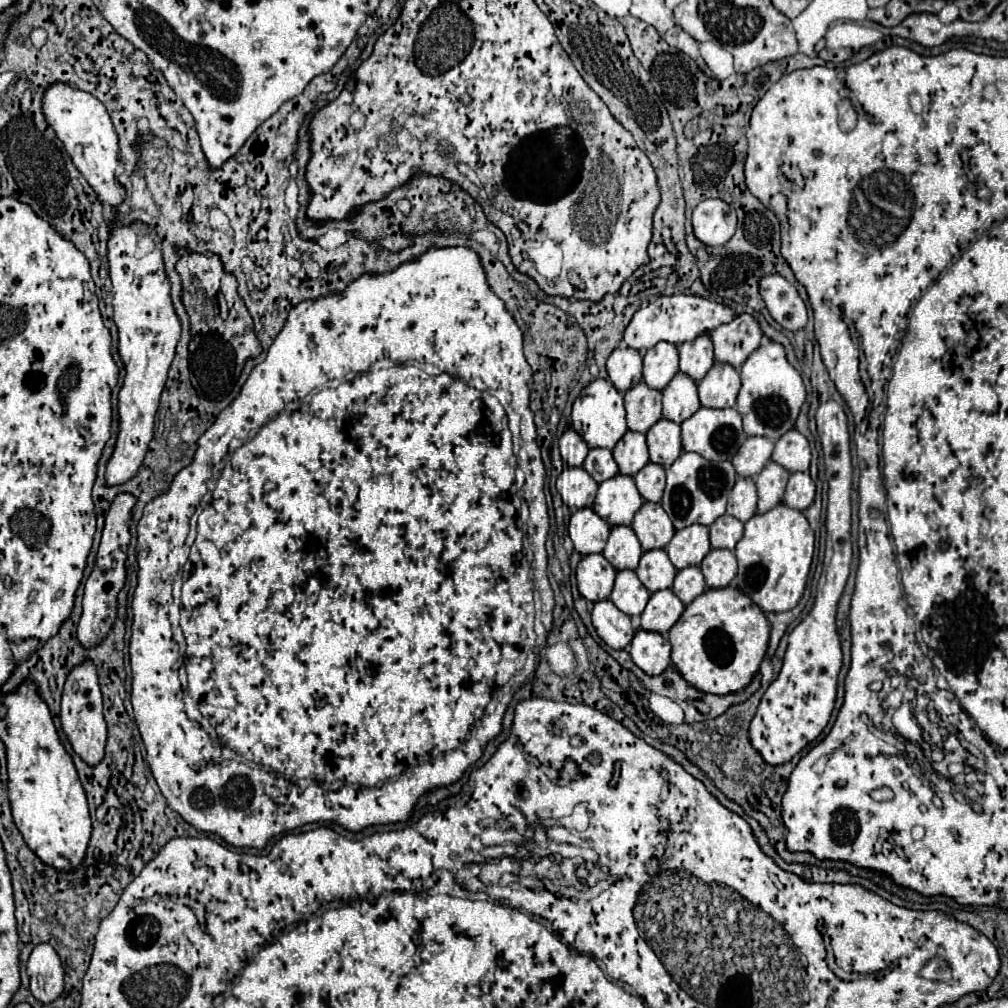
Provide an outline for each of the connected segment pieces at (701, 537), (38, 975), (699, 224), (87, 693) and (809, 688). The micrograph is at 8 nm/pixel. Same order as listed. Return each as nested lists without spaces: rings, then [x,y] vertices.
[[[694,523],[692,527],[684,527],[674,533],[666,547],[666,553],[676,569],[684,569],[690,565],[698,565],[710,549],[708,527]]]
[[[36,945],[28,959],[30,991],[40,1003],[52,1003],[64,989],[64,967],[52,945]]]
[[[706,199],[692,213],[696,237],[706,245],[724,245],[736,229],[736,211],[722,199]]]
[[[78,663],[64,683],[64,693],[61,698],[60,709],[61,725],[64,733],[68,735],[68,741],[72,743],[74,751],[88,763],[98,765],[104,757],[104,745],[106,745],[106,721],[102,715],[102,693],[98,685],[98,675],[94,663]]]
[[[826,401],[816,411],[818,435],[828,477],[828,511],[826,511],[826,553],[822,575],[818,579],[816,599],[810,613],[788,635],[788,649],[776,681],[766,689],[758,711],[750,723],[750,741],[766,763],[782,765],[814,741],[826,727],[836,699],[836,681],[842,667],[840,637],[836,631],[836,605],[844,591],[852,563],[851,500],[852,463],[850,433],[846,413],[836,401]]]

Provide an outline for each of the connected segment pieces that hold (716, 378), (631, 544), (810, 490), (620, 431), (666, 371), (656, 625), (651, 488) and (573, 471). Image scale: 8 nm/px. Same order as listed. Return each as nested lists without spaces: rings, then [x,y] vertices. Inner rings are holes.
[[[714,363],[714,367],[698,383],[700,403],[712,409],[724,409],[736,405],[740,391],[740,373],[728,363]]]
[[[612,527],[608,543],[602,553],[618,571],[636,569],[642,557],[642,547],[632,527]]]
[[[796,473],[796,475],[790,475],[790,481],[788,481],[788,487],[786,487],[786,493],[784,493],[784,503],[788,507],[794,507],[794,509],[808,509],[814,501],[814,481],[810,479],[810,473]]]
[[[594,379],[588,383],[572,405],[572,427],[582,435],[590,447],[612,449],[618,439],[628,431],[624,415],[624,395],[608,379]]]
[[[656,343],[644,353],[644,381],[662,391],[678,373],[678,351],[674,343]]]
[[[672,589],[656,591],[650,595],[650,601],[642,613],[642,629],[666,635],[682,615],[682,611],[684,603],[680,603]]]
[[[652,461],[646,463],[646,465],[634,475],[634,481],[636,481],[636,487],[638,487],[640,495],[642,495],[646,501],[658,503],[658,501],[662,499],[666,475],[664,475],[664,467],[660,467],[658,463],[652,463]]]
[[[564,467],[556,481],[556,489],[570,509],[582,509],[592,507],[598,483],[582,467]]]

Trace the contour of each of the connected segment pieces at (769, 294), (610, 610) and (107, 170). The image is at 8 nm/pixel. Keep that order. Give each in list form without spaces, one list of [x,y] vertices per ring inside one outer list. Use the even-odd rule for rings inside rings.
[[[768,275],[760,281],[760,295],[766,301],[770,315],[788,331],[798,331],[806,325],[808,313],[796,287],[780,275]]]
[[[610,599],[594,603],[592,623],[602,641],[612,649],[626,649],[632,641],[634,627],[630,623],[630,617],[624,615]]]
[[[54,83],[46,89],[42,97],[42,111],[48,125],[54,129],[56,137],[64,143],[76,169],[86,177],[86,181],[98,193],[98,199],[102,203],[108,203],[110,207],[118,207],[124,199],[124,189],[114,179],[116,167],[120,165],[118,135],[114,131],[106,107],[88,91],[82,91],[68,83]]]

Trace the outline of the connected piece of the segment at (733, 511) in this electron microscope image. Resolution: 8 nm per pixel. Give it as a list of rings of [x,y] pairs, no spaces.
[[[738,477],[732,493],[730,493],[730,499],[728,499],[728,509],[726,513],[740,519],[742,523],[746,523],[754,513],[756,513],[756,483],[752,477],[744,479],[744,477]]]

